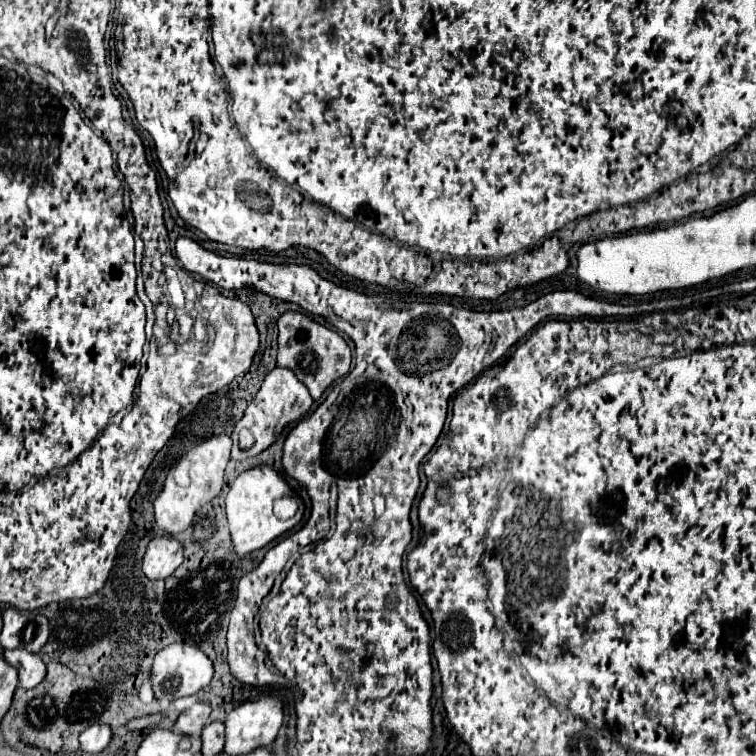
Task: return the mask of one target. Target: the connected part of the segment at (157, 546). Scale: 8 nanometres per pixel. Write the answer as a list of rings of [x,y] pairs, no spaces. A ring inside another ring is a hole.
[[[153,537],[143,557],[143,573],[149,579],[165,579],[183,563],[183,545],[175,537]]]

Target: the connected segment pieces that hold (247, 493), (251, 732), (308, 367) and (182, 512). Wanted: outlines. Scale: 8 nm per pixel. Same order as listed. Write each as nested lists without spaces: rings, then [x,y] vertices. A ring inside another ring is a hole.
[[[259,465],[249,471],[243,471],[233,481],[227,495],[227,519],[229,519],[231,539],[233,539],[237,555],[247,555],[255,549],[265,547],[273,539],[291,531],[301,521],[303,513],[297,513],[293,519],[287,519],[287,521],[281,521],[273,515],[273,501],[289,493],[291,493],[291,485],[285,481],[285,477],[279,471],[275,471],[269,465]]]
[[[261,697],[255,701],[247,701],[239,707],[235,707],[227,721],[227,743],[225,743],[225,753],[229,755],[245,755],[257,747],[271,745],[281,729],[283,723],[283,703],[277,697]]]
[[[287,311],[279,317],[279,355],[277,365],[291,369],[297,379],[309,389],[311,397],[317,401],[327,387],[331,387],[337,379],[349,373],[351,367],[351,351],[345,343],[345,339],[315,323],[311,317],[299,313],[299,311]]]
[[[217,435],[217,437],[211,437],[207,441],[203,441],[201,445],[193,447],[185,459],[189,461],[189,485],[187,487],[181,487],[175,483],[175,477],[173,475],[167,475],[165,483],[163,483],[163,489],[161,493],[157,495],[155,499],[155,519],[157,519],[157,525],[169,533],[169,535],[175,535],[175,533],[181,533],[185,531],[195,513],[199,511],[201,505],[209,503],[213,497],[219,495],[221,487],[223,487],[223,471],[229,463],[229,453],[231,453],[231,437],[229,435]]]

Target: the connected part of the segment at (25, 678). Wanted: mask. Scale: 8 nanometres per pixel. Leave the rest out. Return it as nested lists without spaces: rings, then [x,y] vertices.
[[[25,649],[5,651],[5,659],[19,671],[19,685],[25,689],[37,687],[47,673],[43,659],[37,653],[29,653]]]

